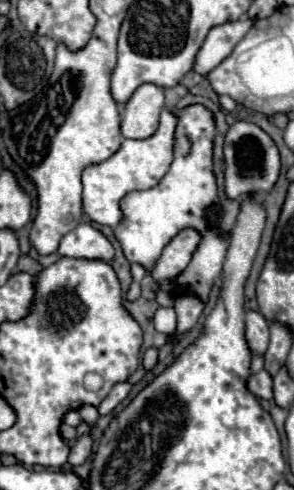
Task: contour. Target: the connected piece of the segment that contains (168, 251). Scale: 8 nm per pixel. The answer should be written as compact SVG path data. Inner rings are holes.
M183 229L179 231L163 249L159 261L155 263L155 267L151 269L153 277L157 281L169 279L169 277L177 277L191 261L195 249L201 243L201 233L197 229Z

